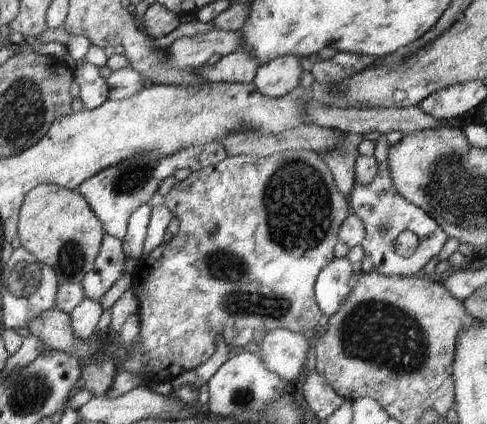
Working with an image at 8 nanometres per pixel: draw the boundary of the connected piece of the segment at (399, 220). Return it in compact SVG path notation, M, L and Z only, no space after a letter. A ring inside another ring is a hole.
M386 160L381 163L373 182L367 186L357 185L352 194L347 197L350 213L355 213L362 221L366 237L360 244L361 248L371 256L374 270L382 275L397 275L411 277L421 272L425 264L433 256L437 256L448 236L440 224L422 208L405 200L394 188ZM403 231L411 231L419 239L419 245L413 255L402 257L395 251L395 240Z

